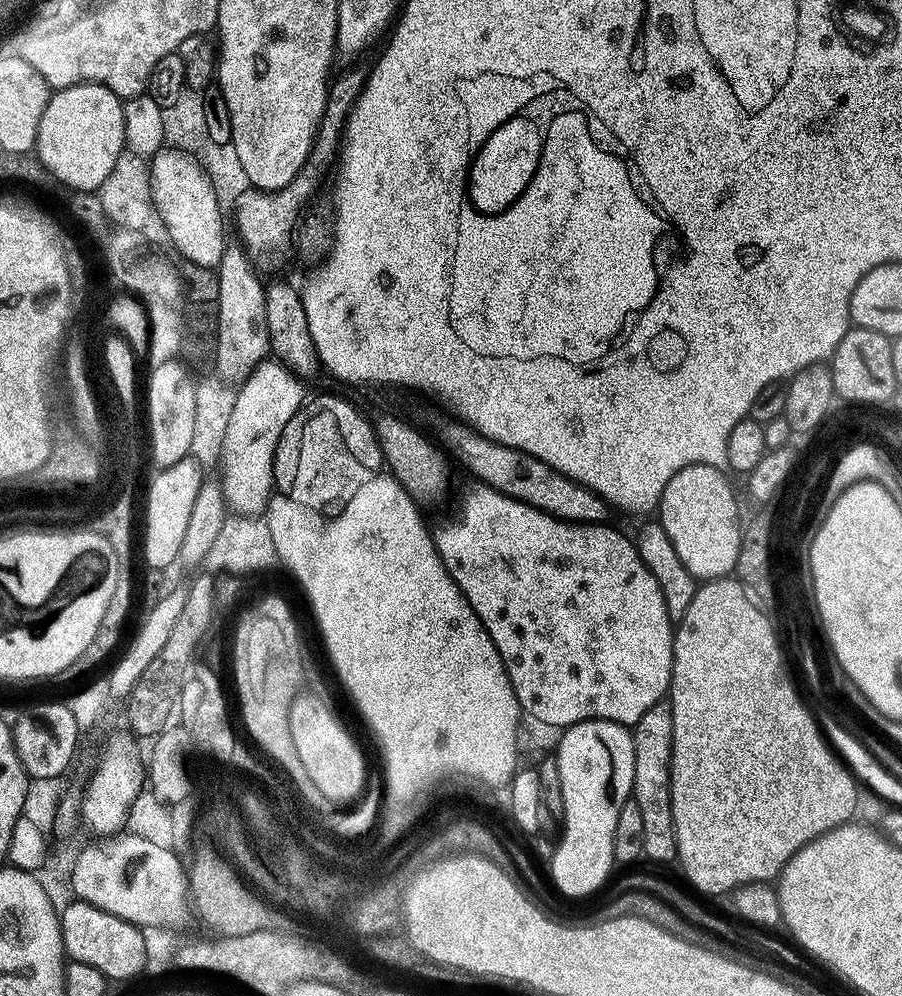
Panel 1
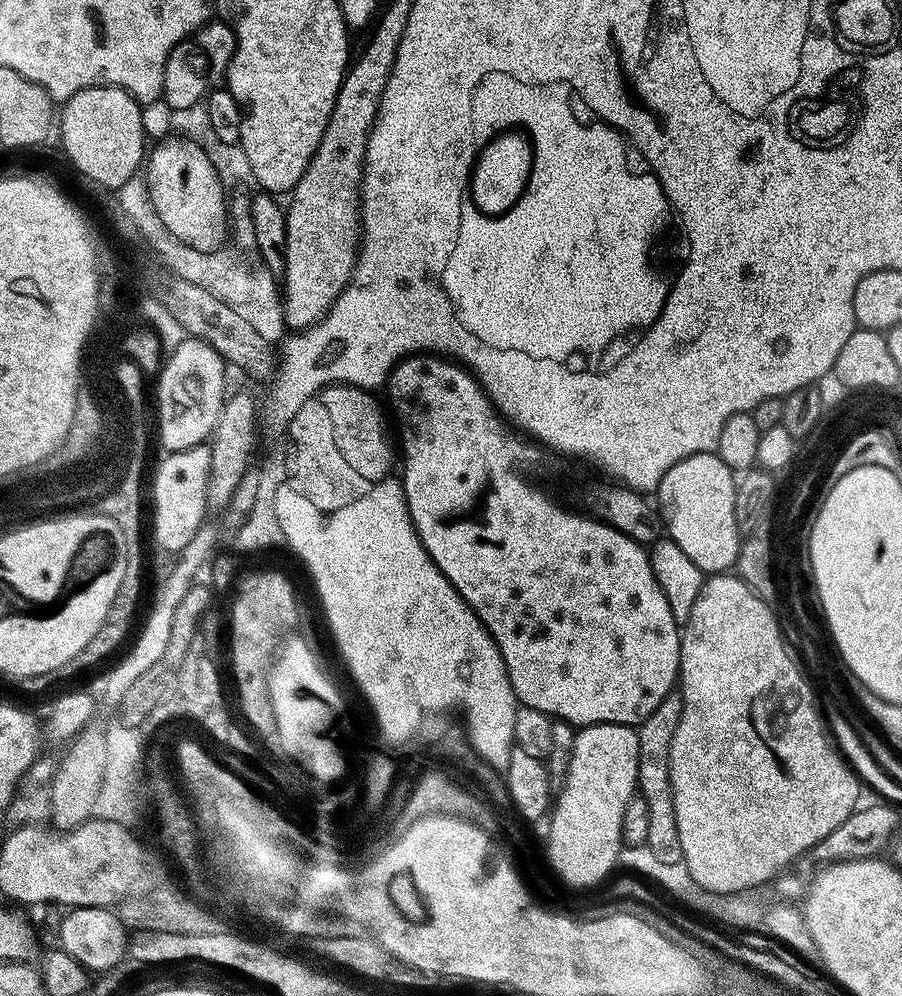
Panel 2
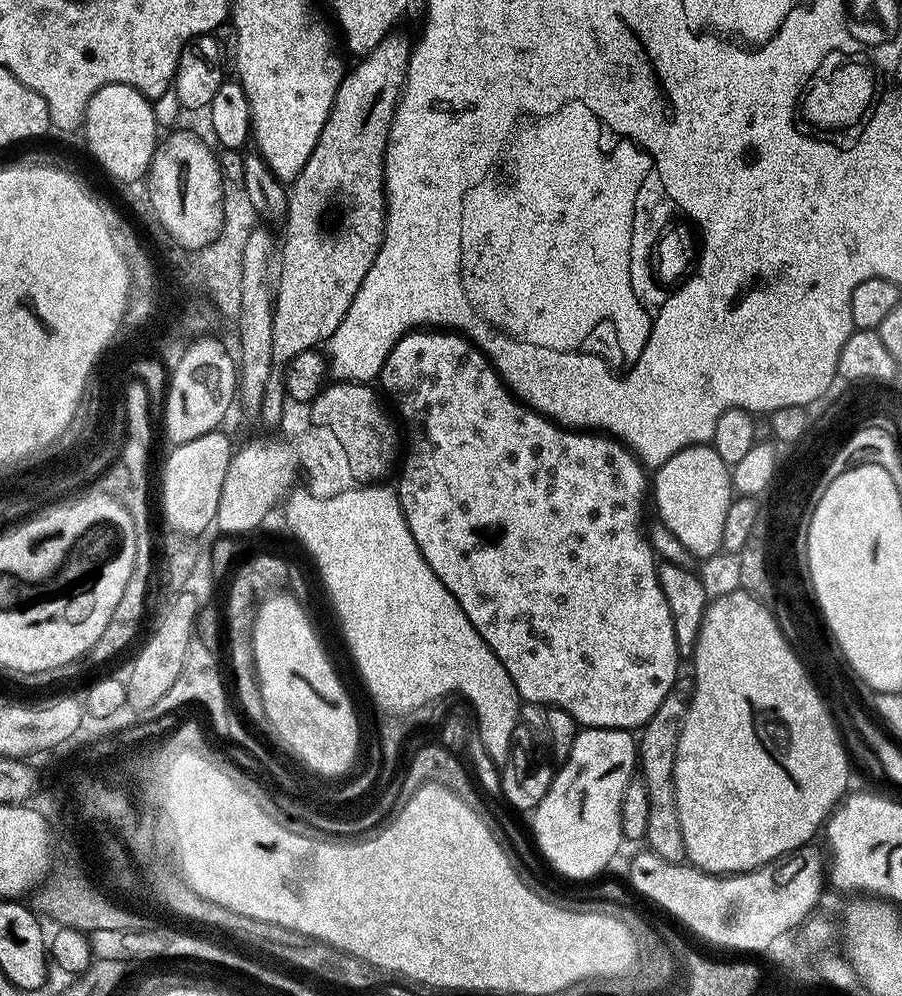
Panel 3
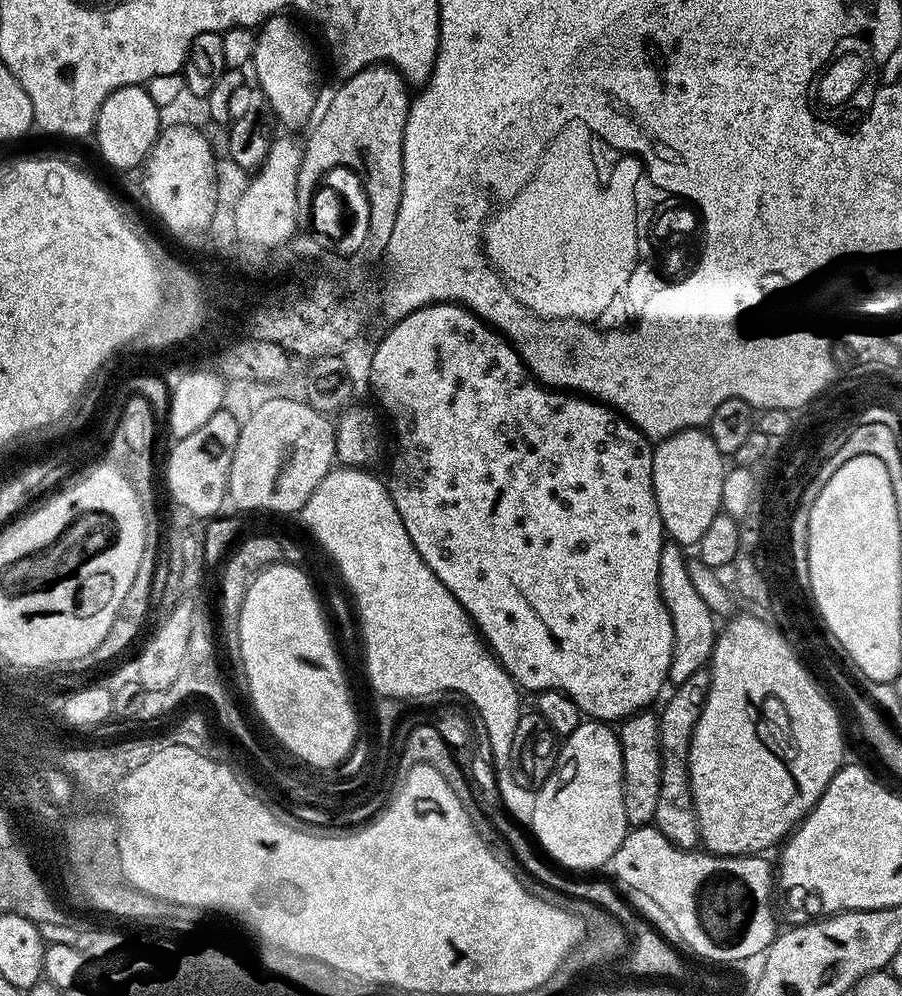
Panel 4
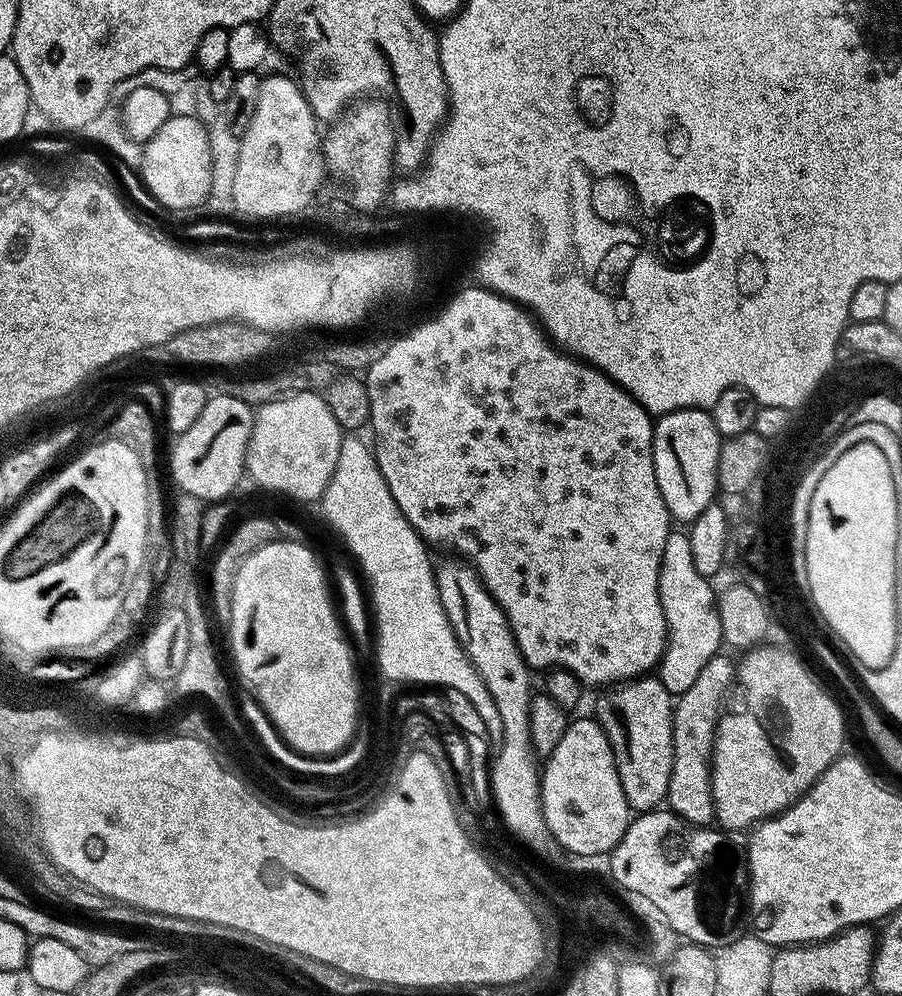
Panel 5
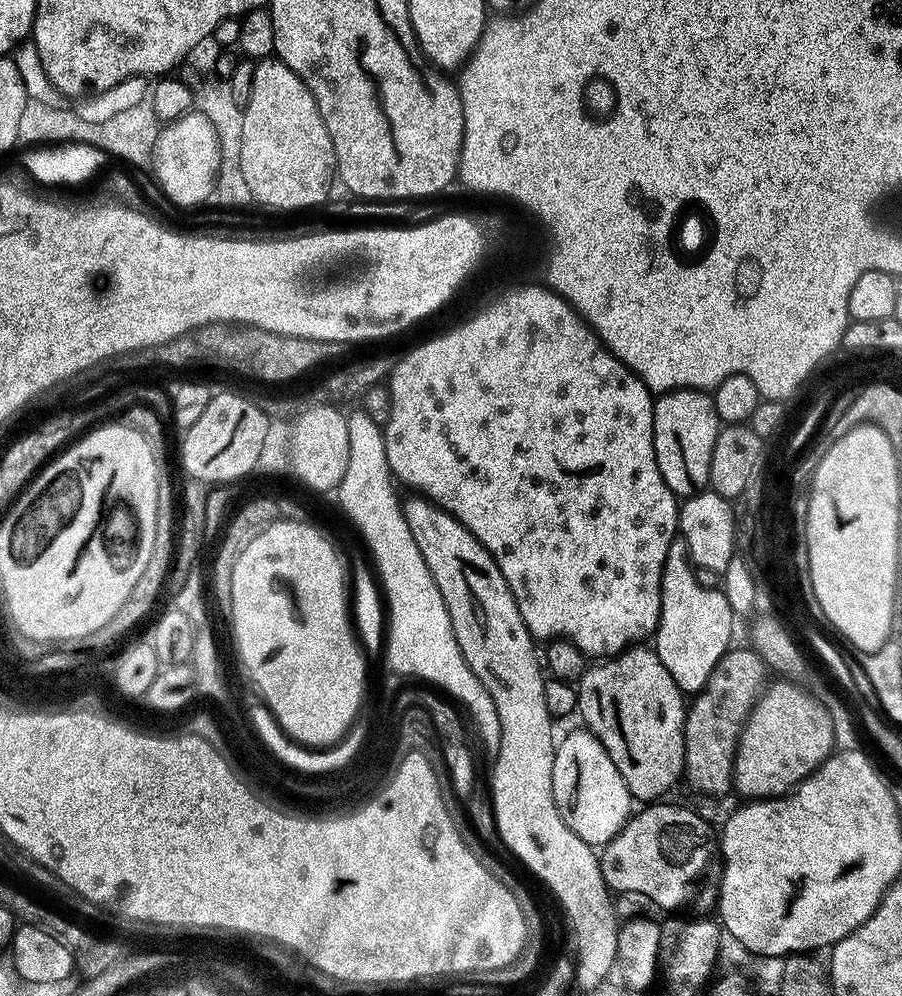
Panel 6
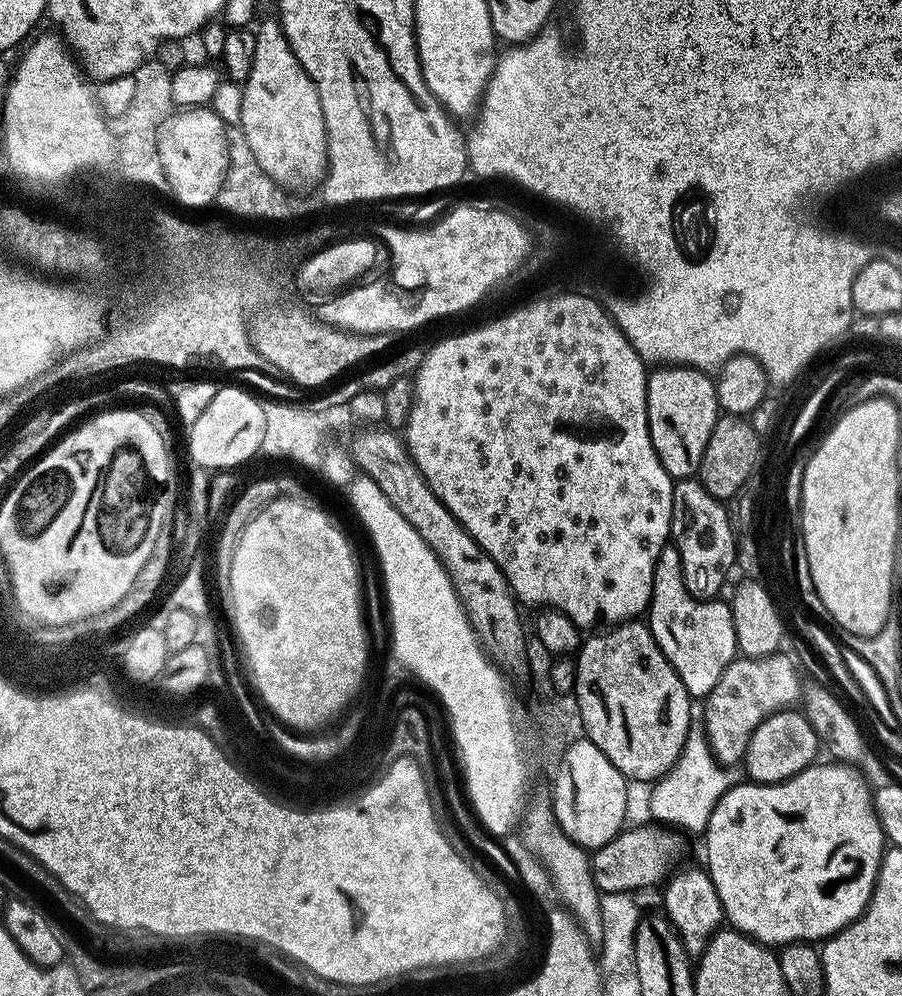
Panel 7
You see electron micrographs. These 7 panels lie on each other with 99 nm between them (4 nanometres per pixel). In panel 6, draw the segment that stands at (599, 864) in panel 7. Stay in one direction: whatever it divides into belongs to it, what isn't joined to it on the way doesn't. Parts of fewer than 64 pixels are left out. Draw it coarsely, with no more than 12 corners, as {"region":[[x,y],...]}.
{"region":[[641,807],[598,856],[613,893],[676,908],[705,875],[697,913],[718,904],[714,834],[688,808]]}

